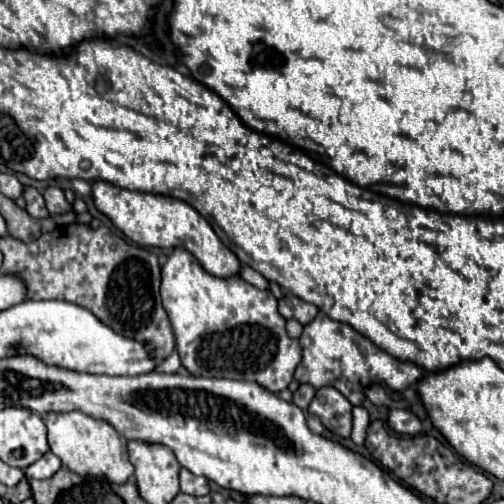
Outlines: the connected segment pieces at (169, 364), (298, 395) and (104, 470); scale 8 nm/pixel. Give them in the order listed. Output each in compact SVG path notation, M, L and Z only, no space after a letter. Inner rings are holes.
M174 349L174 351L170 353L170 357L166 357L166 359L162 361L162 365L158 365L158 367L156 367L156 371L176 373L176 371L178 371L178 367L180 367L180 359L178 359L178 351Z
M310 383L300 385L300 389L294 393L292 403L294 403L294 405L298 405L298 407L302 407L302 409L308 409L310 401L314 399L314 395L316 395L316 389L314 389L314 387L310 387Z
M50 411L46 415L46 427L48 427L48 443L50 451L60 457L62 465L68 467L74 473L84 475L104 475L106 479L114 483L124 483L132 473L134 467L128 461L126 443L114 431L114 427L108 421L94 419L82 411L70 411L70 413L54 413Z

